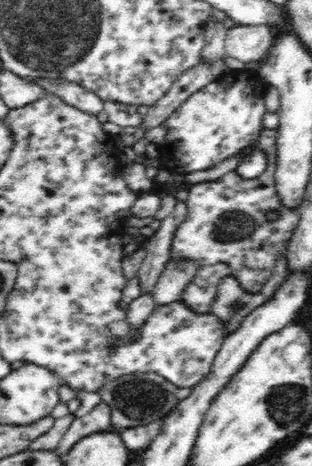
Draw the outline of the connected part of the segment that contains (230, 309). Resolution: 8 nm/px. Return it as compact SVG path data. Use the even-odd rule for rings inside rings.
M223 277L217 285L217 297L210 313L218 317L227 330L227 336L239 329L243 319L257 307L267 303L261 294L247 293L233 277Z

